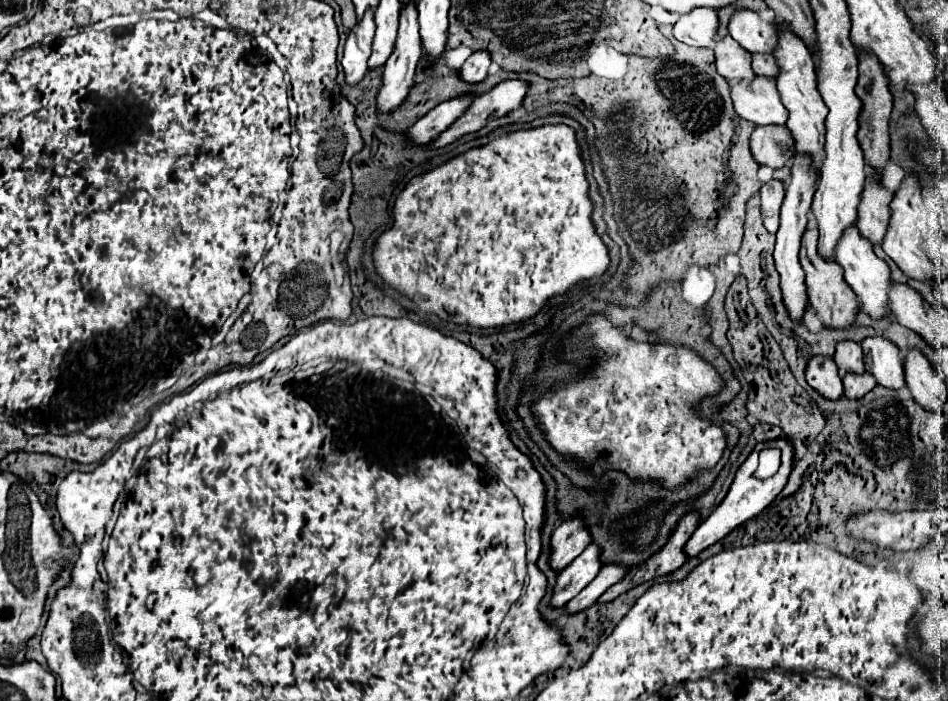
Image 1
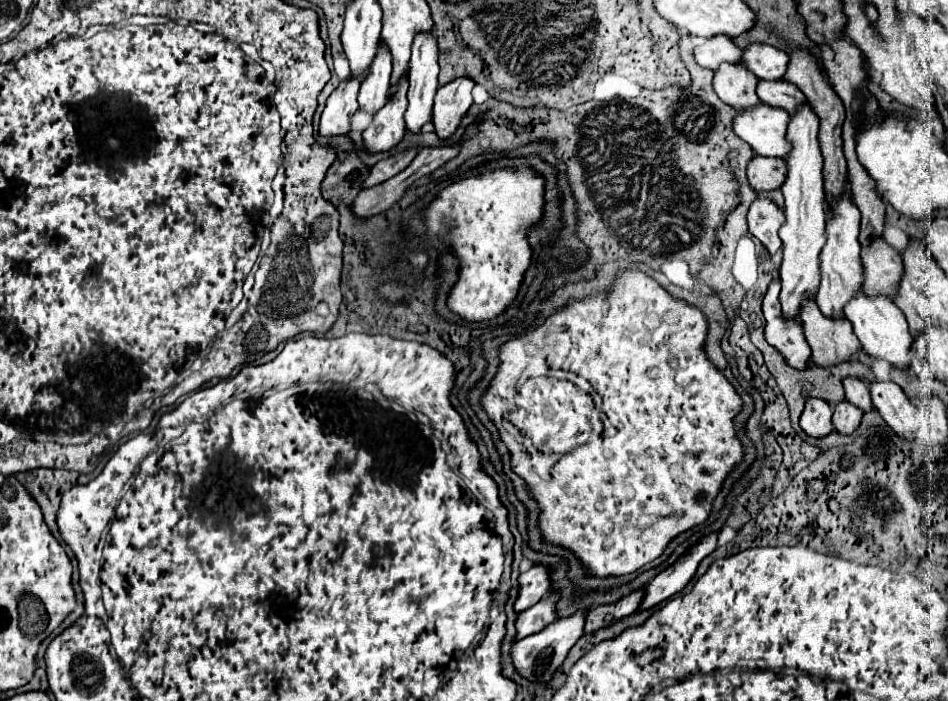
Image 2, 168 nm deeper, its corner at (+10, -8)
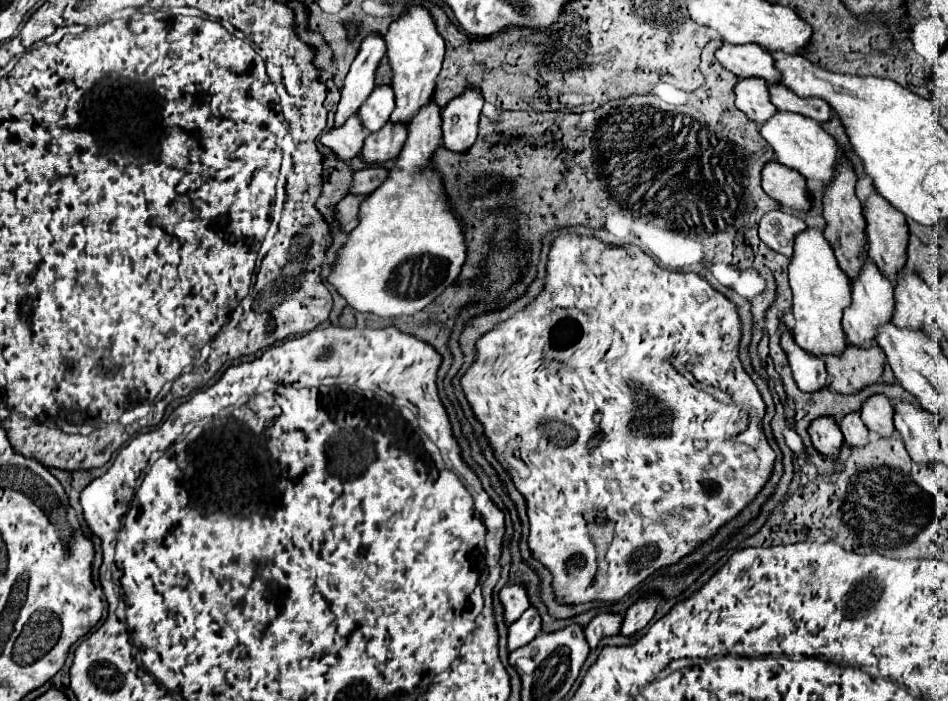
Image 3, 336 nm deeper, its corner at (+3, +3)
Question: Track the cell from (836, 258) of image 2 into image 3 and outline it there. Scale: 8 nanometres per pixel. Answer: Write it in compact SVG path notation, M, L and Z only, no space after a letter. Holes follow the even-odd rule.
M871 258L863 260L861 272L857 274L857 278L851 280L851 304L843 310L841 326L843 326L845 338L849 338L851 344L863 344L863 346L875 344L875 326L889 322L891 310L893 310L893 290L891 290L889 278L881 274L881 270Z

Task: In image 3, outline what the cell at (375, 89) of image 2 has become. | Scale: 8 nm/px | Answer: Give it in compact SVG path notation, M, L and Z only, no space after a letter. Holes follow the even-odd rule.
M389 84L375 86L373 92L367 96L367 100L359 108L359 116L363 126L369 132L377 132L391 116L395 108L395 98L393 98L393 88Z

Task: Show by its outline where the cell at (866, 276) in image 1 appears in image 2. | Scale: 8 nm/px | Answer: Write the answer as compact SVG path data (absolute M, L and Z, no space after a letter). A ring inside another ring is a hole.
M862 291L846 305L846 319L852 323L854 335L858 337L858 341L862 343L862 349L876 359L888 361L890 365L894 365L896 369L906 369L912 363L912 343L914 343L914 335L908 329L906 317L904 313L894 305L894 301L890 303L888 297L878 297L878 299L870 299L866 297Z

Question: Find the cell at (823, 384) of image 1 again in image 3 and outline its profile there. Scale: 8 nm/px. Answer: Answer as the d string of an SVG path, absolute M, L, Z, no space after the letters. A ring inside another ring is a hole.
M819 416L811 422L809 434L813 438L813 446L827 454L829 458L835 458L841 444L843 444L843 434L837 426L837 420L833 416Z

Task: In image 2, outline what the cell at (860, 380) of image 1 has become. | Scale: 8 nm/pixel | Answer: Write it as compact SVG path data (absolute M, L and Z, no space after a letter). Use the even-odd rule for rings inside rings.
M844 401L844 403L838 403L834 407L834 415L832 415L832 423L834 423L834 429L836 433L840 435L850 435L858 429L862 421L862 411L858 407L854 407L852 403Z

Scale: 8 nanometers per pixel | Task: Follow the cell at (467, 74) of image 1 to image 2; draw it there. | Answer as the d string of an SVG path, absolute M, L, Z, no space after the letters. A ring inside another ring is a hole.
M460 77L438 89L434 99L434 129L440 139L450 139L460 127L462 117L468 113L472 101L474 81Z

